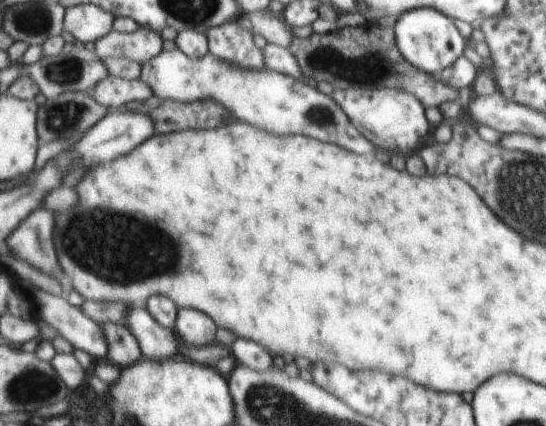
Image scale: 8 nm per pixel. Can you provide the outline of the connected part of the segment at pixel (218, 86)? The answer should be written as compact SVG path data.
M177 48L171 51L162 49L155 57L140 65L142 69L138 80L143 81L159 100L191 103L213 99L229 111L229 117L255 129L261 127L275 135L299 133L319 141L335 143L343 149L351 149L353 153L373 155L375 151L375 147L358 132L358 128L351 125L350 118L343 113L334 98L318 90L315 85L307 85L295 77L269 69L239 69L219 61L219 57L209 52L199 59L191 59Z

